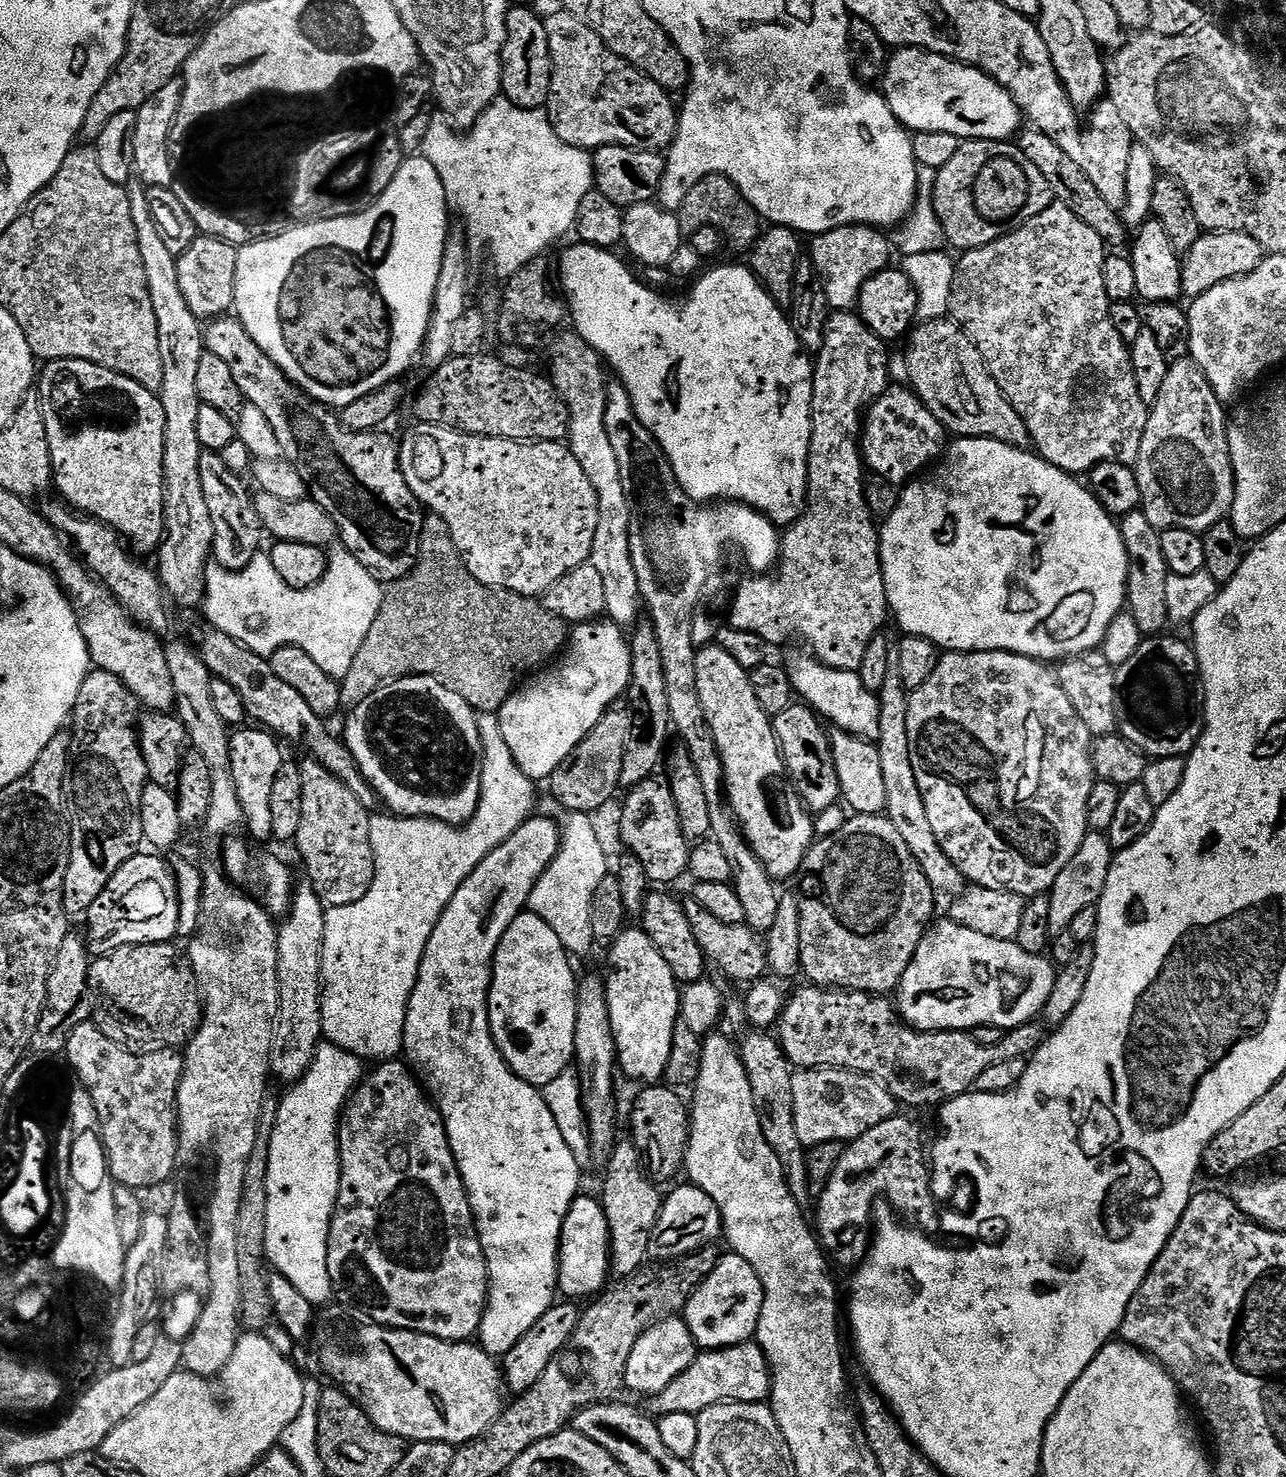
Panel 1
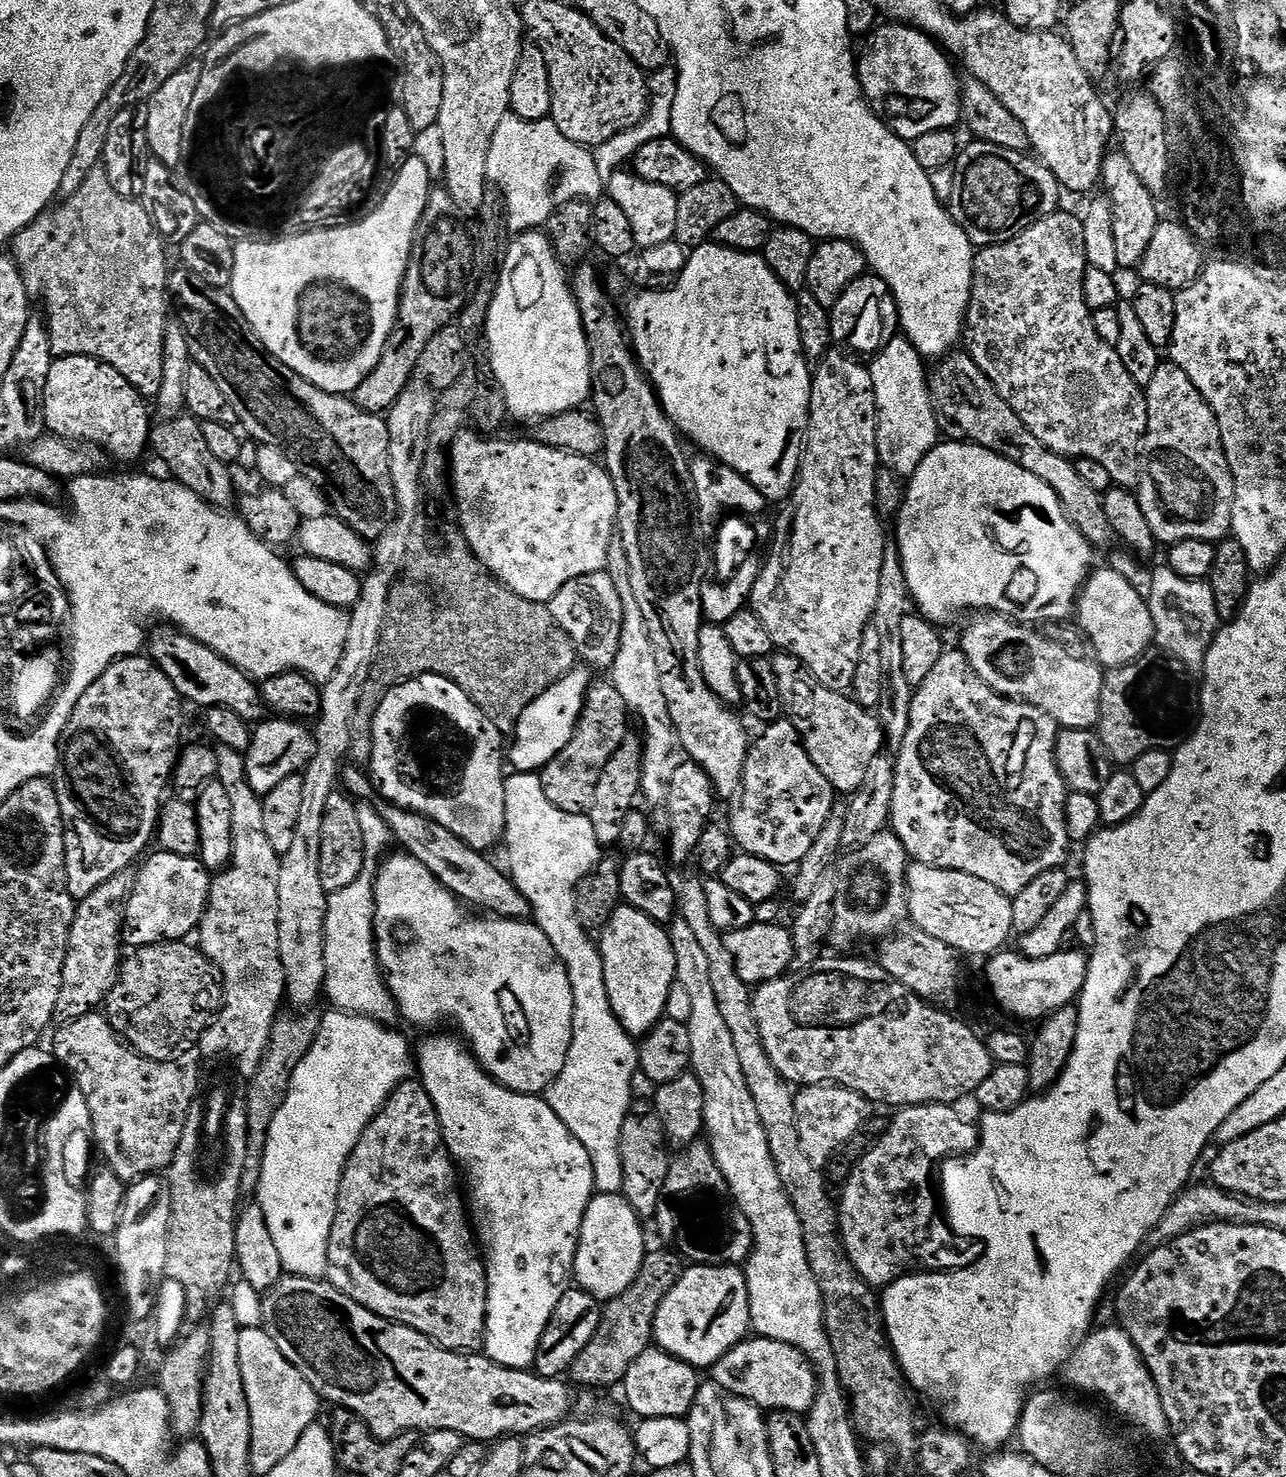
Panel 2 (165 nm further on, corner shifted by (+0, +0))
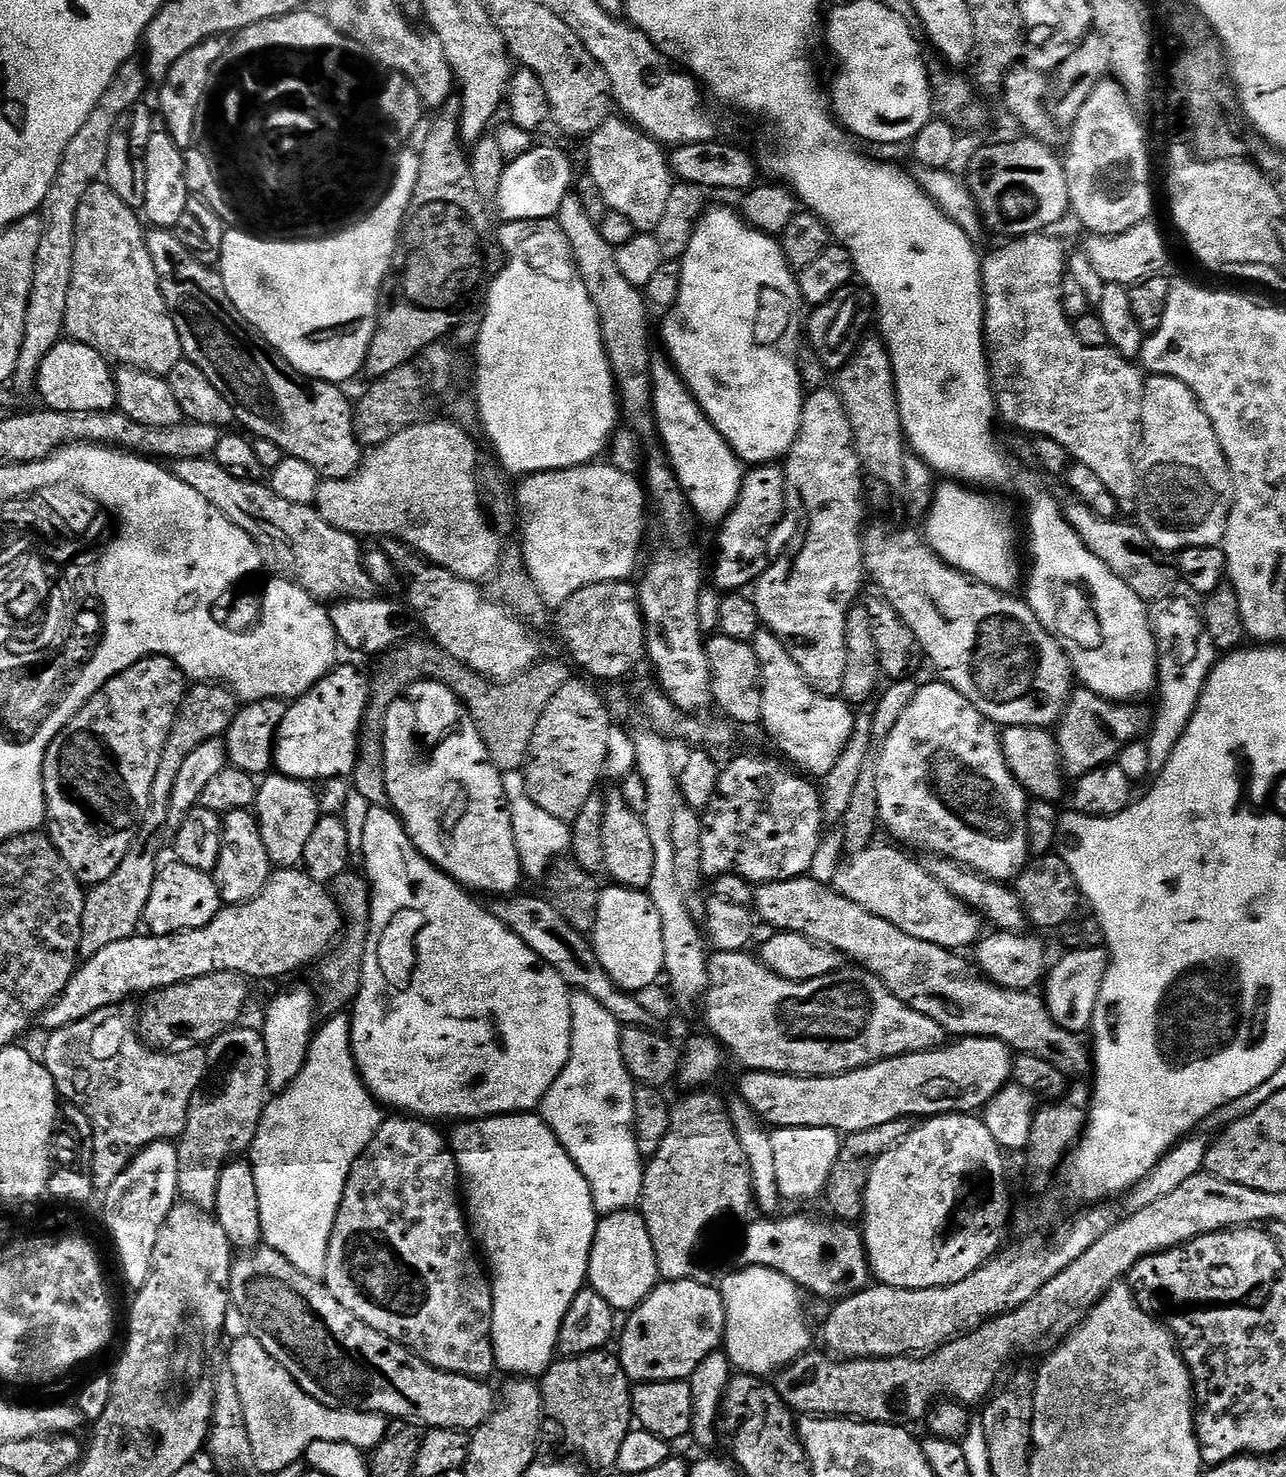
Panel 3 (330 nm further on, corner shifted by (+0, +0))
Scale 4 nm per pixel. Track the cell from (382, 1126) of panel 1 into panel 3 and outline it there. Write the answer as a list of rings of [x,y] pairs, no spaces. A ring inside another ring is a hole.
[[[392,1114],[381,1119],[380,1129],[366,1146],[366,1150],[352,1164],[350,1174],[346,1178],[344,1197],[340,1203],[338,1214],[334,1218],[334,1230],[330,1234],[330,1246],[326,1250],[326,1270],[322,1282],[354,1314],[354,1318],[362,1318],[366,1326],[378,1330],[386,1338],[406,1346],[418,1358],[425,1360],[438,1370],[446,1370],[463,1376],[488,1378],[496,1368],[496,1355],[492,1349],[492,1286],[489,1273],[482,1263],[481,1257],[474,1251],[470,1239],[470,1229],[466,1219],[466,1208],[462,1203],[462,1177],[456,1167],[456,1156],[453,1154],[449,1141],[439,1132],[435,1123],[422,1120],[418,1116]]]

